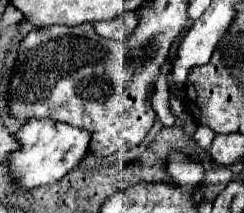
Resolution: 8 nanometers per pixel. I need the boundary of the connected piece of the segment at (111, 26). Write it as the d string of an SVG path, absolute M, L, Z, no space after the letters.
M117 17L113 21L101 21L101 23L93 23L95 27L95 33L99 33L101 37L107 37L107 39L115 39L115 41L123 41L123 37L127 37L137 25L137 17L135 21L129 21L125 23L123 17Z

